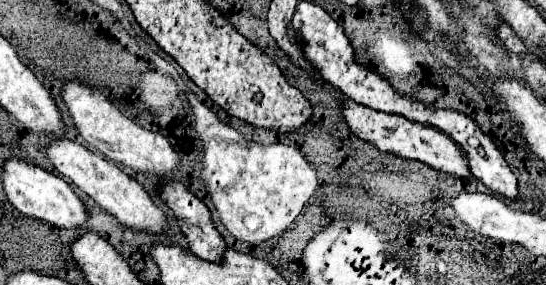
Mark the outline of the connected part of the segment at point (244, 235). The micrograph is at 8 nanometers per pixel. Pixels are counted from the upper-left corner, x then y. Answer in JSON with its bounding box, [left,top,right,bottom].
[138,40,316,246]

